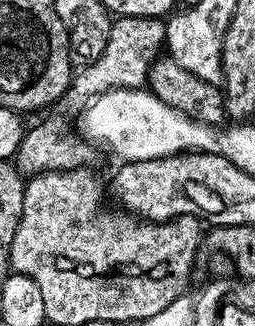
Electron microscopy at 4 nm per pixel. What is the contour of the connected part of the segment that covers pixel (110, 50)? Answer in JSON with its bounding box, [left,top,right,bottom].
[72,16,166,98]

